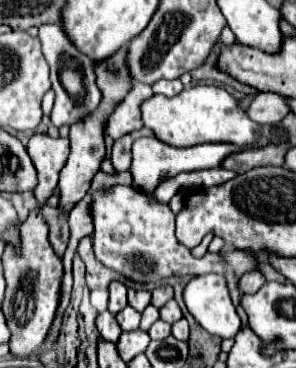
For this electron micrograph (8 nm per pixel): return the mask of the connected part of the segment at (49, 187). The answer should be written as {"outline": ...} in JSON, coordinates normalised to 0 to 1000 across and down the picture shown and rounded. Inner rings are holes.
{"outline":[[[111,364],[98,375],[91,408],[132,473],[118,538],[145,554],[186,516],[199,467],[226,440],[233,375],[172,375],[166,364]]]}

